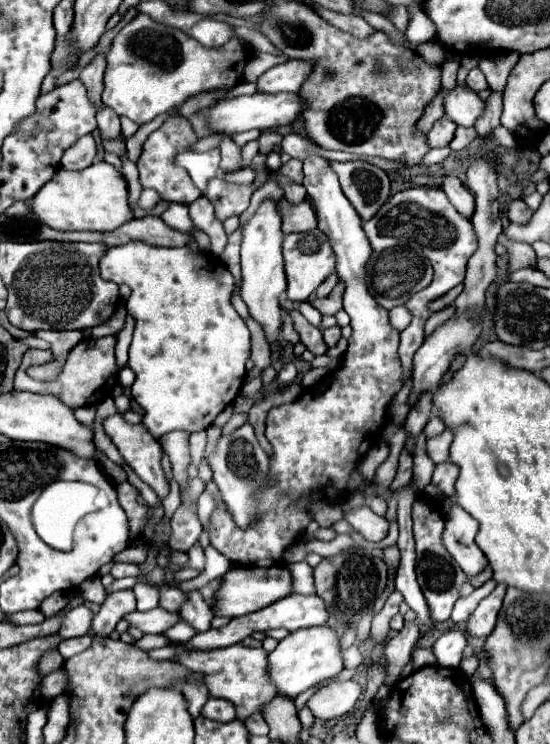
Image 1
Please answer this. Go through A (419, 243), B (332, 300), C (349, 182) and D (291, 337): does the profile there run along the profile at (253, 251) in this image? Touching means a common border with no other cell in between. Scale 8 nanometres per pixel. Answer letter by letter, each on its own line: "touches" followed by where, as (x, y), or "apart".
A: apart
B: apart
C: apart
D: touches (280, 326)

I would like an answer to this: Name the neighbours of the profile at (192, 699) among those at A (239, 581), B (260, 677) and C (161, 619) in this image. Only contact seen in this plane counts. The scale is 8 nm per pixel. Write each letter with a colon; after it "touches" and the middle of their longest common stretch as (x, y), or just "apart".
A: apart
B: touches (207, 690)
C: apart

